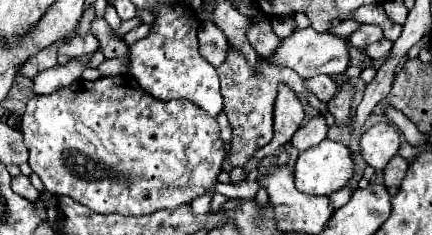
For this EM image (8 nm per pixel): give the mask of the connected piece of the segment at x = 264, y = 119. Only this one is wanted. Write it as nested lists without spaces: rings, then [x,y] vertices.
[[[235,51],[227,55],[221,67],[217,67],[217,73],[221,79],[221,95],[225,99],[223,111],[227,113],[229,123],[233,127],[233,141],[231,141],[231,151],[229,151],[229,161],[233,167],[243,167],[253,157],[253,151],[269,143],[269,139],[273,137],[273,111],[271,109],[273,109],[273,99],[275,99],[279,83],[287,83],[295,93],[305,93],[309,103],[315,109],[319,111],[327,109],[327,103],[313,99],[313,95],[305,91],[303,79],[293,69],[287,69],[287,67],[269,67],[269,63],[259,63],[259,69],[253,71],[249,69],[245,57],[237,55]]]

